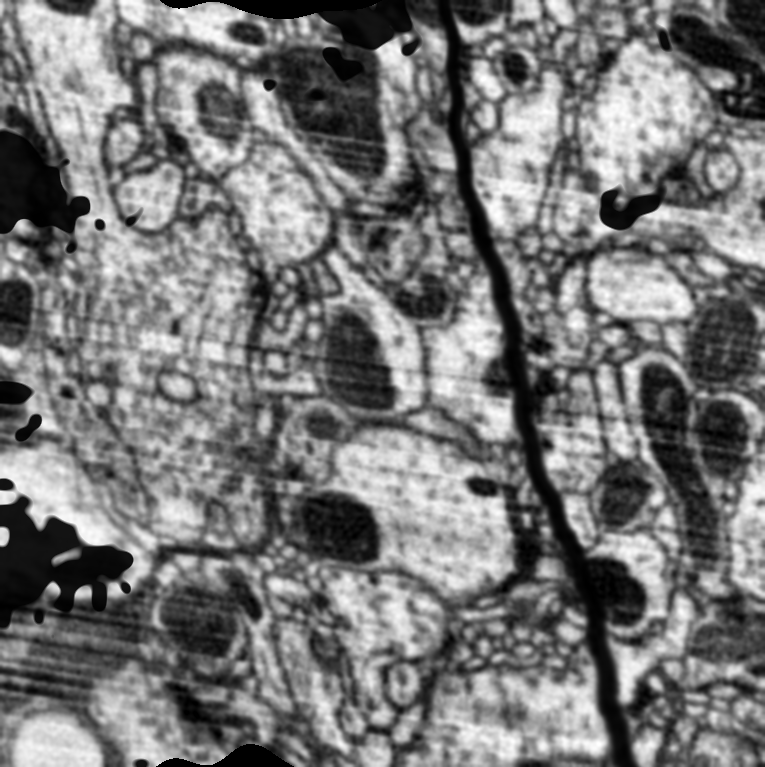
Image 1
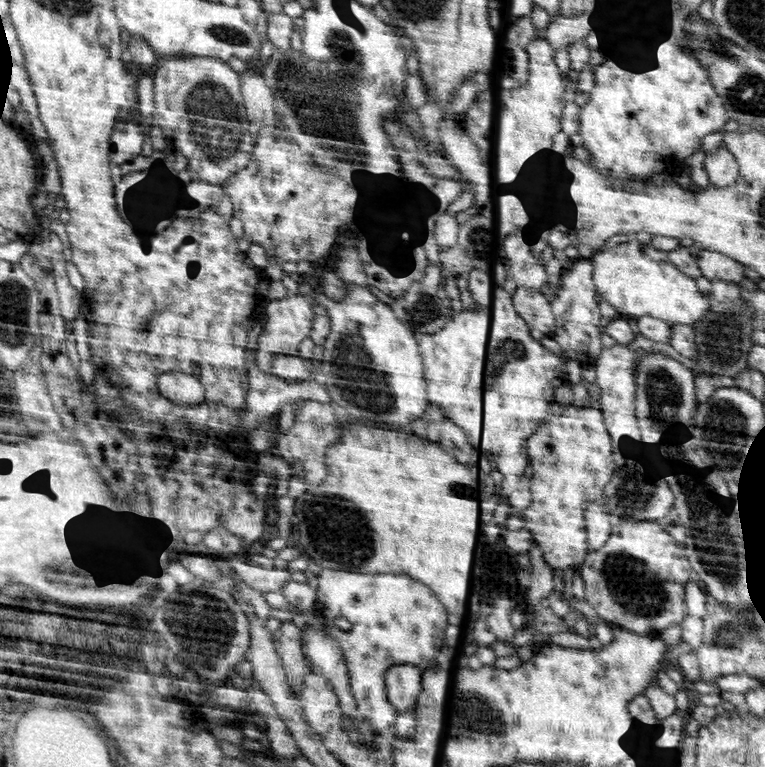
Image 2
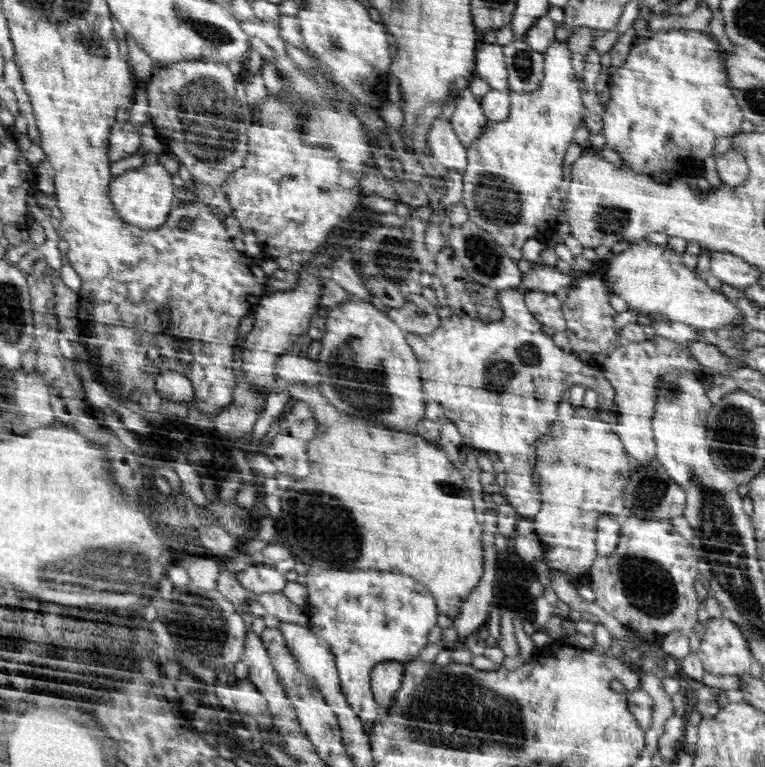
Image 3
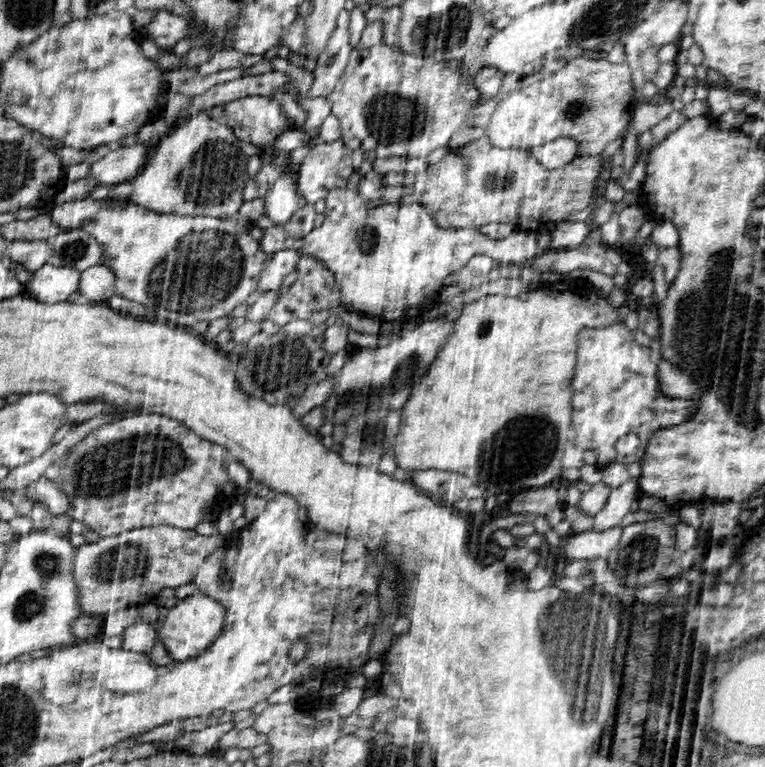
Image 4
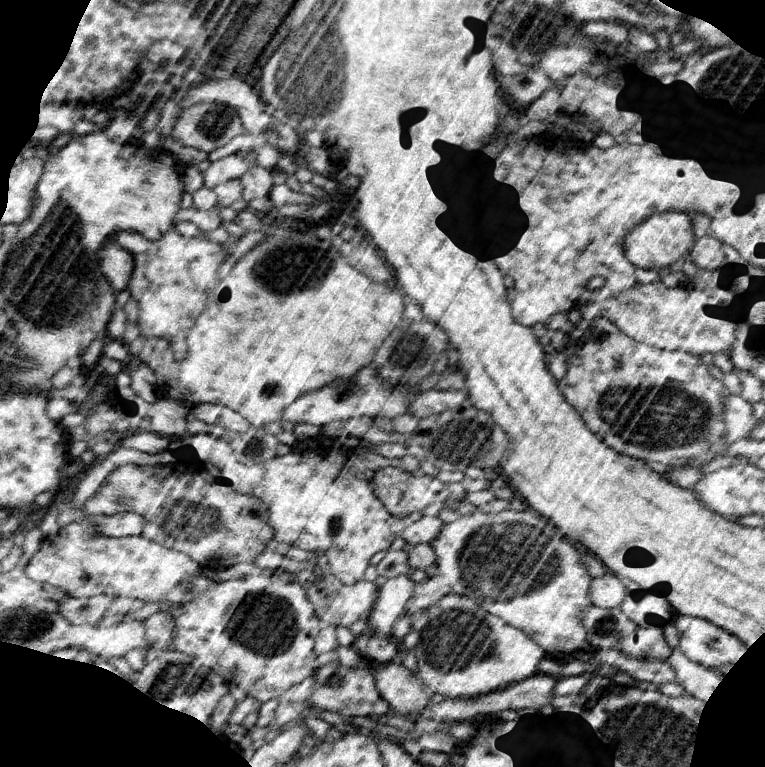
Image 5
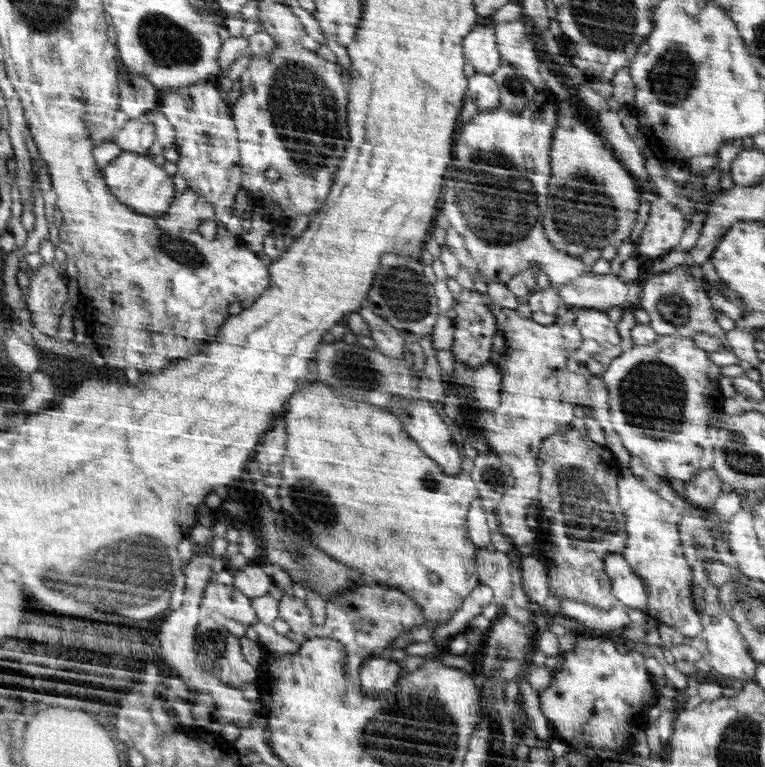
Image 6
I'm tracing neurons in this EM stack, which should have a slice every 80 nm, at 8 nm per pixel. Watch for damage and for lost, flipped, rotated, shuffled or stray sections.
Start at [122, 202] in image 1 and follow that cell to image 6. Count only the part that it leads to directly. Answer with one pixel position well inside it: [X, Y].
[135, 180]

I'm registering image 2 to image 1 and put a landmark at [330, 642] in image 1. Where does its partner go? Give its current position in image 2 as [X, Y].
[331, 645]

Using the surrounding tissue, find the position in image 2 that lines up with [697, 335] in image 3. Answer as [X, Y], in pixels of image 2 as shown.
[686, 334]

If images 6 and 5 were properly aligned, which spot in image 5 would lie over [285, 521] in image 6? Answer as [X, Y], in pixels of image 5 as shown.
[295, 239]

